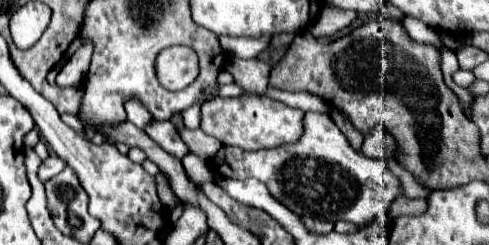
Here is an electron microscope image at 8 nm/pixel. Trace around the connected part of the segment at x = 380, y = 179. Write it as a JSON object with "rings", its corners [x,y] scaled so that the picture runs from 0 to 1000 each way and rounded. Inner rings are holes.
{"rings":[[[661,457],[624,465],[624,539],[607,588],[530,620],[501,620],[493,604],[456,596],[452,620],[436,637],[431,669],[456,727],[526,727],[550,767],[558,808],[566,808],[603,873],[665,890],[669,906],[681,906],[685,865],[685,906],[710,898],[738,922],[746,906],[761,906],[771,873],[793,865],[804,816],[824,800],[824,784],[832,808],[873,808],[881,792],[881,776],[861,759],[820,669],[791,653],[791,678],[783,653],[755,645],[742,620],[718,604],[701,539],[685,514],[673,465]],[[800,702],[812,710],[812,727]]]}

